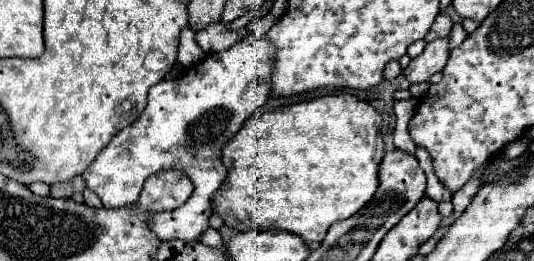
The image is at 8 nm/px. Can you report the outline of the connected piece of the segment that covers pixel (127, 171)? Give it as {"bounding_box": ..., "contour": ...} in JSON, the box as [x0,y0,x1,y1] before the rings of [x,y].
{"bounding_box":[81,34,275,242],"contour":[[[249,34],[231,48],[223,52],[209,54],[205,60],[189,68],[181,78],[177,80],[161,80],[149,90],[149,100],[141,116],[117,132],[109,144],[99,152],[99,156],[87,166],[87,170],[81,174],[87,188],[91,188],[103,202],[105,208],[127,208],[137,204],[139,192],[145,184],[145,180],[161,170],[181,170],[185,172],[193,186],[195,194],[171,212],[161,212],[149,216],[149,228],[155,232],[159,240],[183,240],[183,242],[195,242],[203,230],[209,228],[209,216],[211,216],[211,198],[215,190],[223,184],[227,176],[227,168],[221,162],[221,148],[223,144],[241,130],[241,126],[249,120],[249,116],[269,98],[271,94],[271,72],[275,70],[275,46],[267,44],[267,36]]]}

